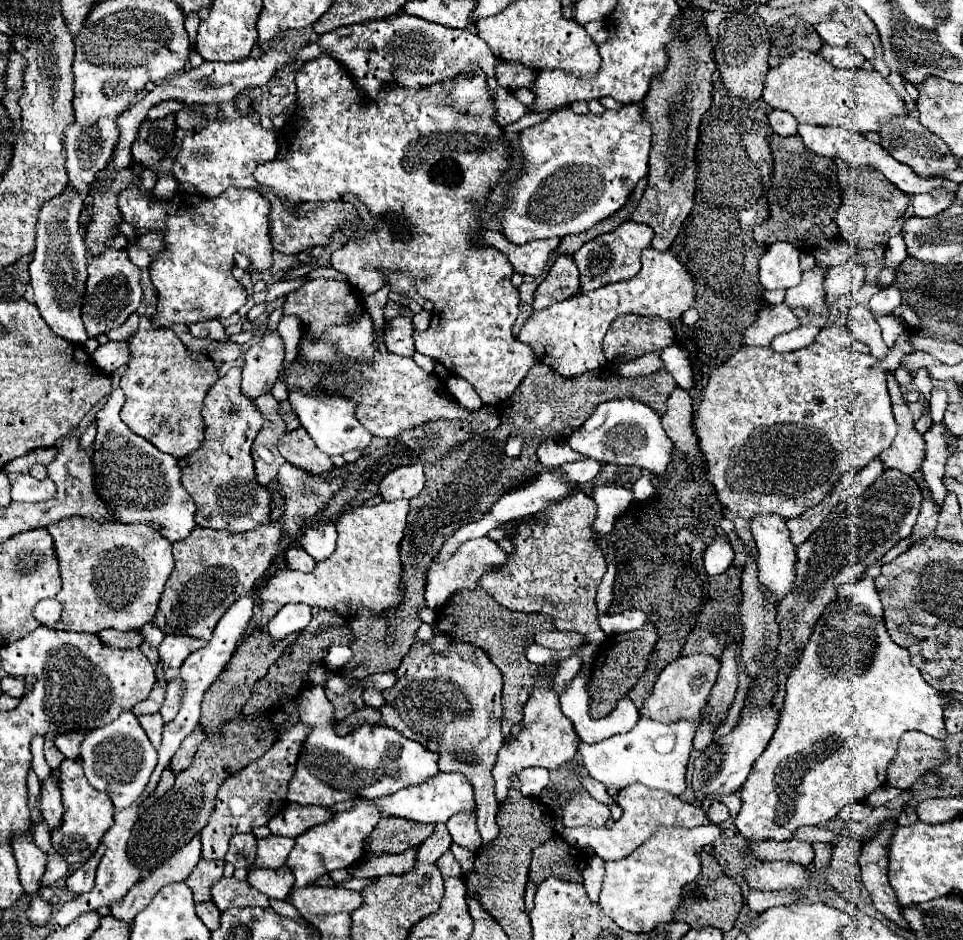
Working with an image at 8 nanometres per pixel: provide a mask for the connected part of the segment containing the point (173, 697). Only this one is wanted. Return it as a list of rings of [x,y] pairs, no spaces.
[[[180,676],[172,678],[168,682],[168,690],[166,690],[166,700],[162,704],[160,714],[164,716],[164,722],[174,720],[176,712],[180,710],[180,692],[184,692],[184,684],[180,684]]]

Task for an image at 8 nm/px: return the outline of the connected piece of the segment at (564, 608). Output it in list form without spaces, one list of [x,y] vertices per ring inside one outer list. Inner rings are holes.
[[[572,492],[568,500],[552,504],[542,516],[528,516],[514,522],[504,522],[498,528],[512,524],[508,540],[514,544],[514,552],[508,554],[508,564],[488,576],[480,578],[478,588],[484,588],[498,604],[518,612],[542,612],[554,618],[558,630],[578,632],[586,644],[600,646],[606,640],[606,632],[598,626],[596,590],[606,574],[606,562],[592,528],[598,508],[590,496]]]

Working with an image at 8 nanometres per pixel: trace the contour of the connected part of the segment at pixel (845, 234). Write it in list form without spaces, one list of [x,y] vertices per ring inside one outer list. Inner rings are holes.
[[[836,158],[838,182],[842,188],[842,206],[836,212],[836,224],[844,240],[848,240],[854,248],[878,248],[886,240],[886,232],[892,230],[896,220],[906,214],[910,204],[910,196],[900,192],[900,188],[892,186],[882,172],[874,168],[850,168],[846,160]]]

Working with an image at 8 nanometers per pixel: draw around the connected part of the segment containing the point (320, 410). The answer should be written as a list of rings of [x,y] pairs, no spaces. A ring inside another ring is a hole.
[[[288,392],[288,400],[292,404],[292,410],[298,414],[302,426],[308,430],[310,438],[316,442],[316,446],[326,452],[328,456],[346,454],[352,450],[366,450],[372,442],[372,434],[356,420],[354,408],[346,404],[344,396],[326,394],[326,396],[310,396],[302,392]]]

